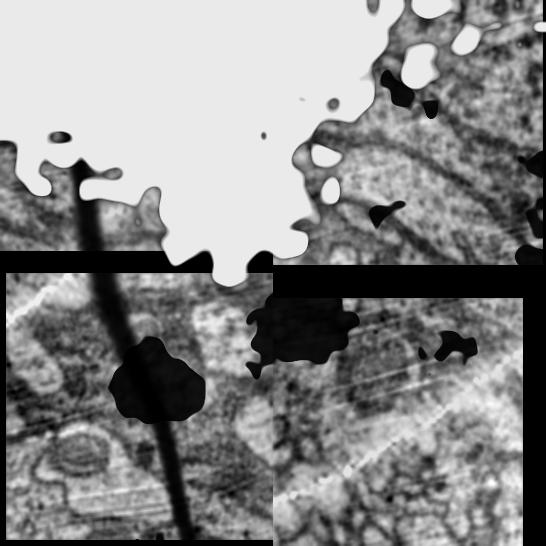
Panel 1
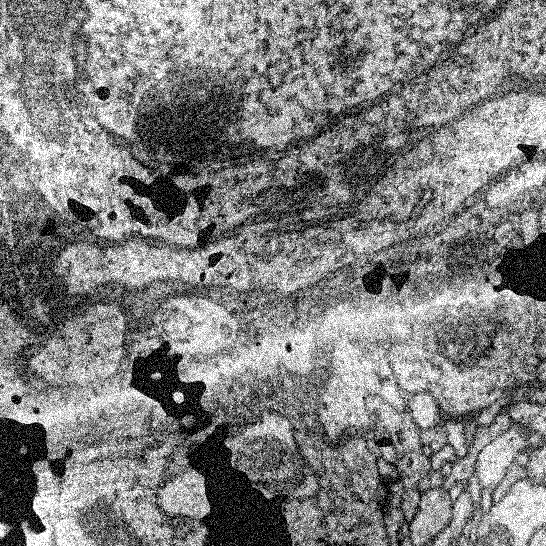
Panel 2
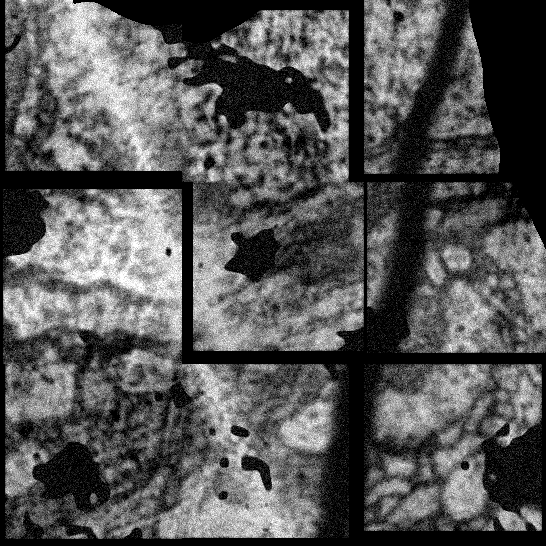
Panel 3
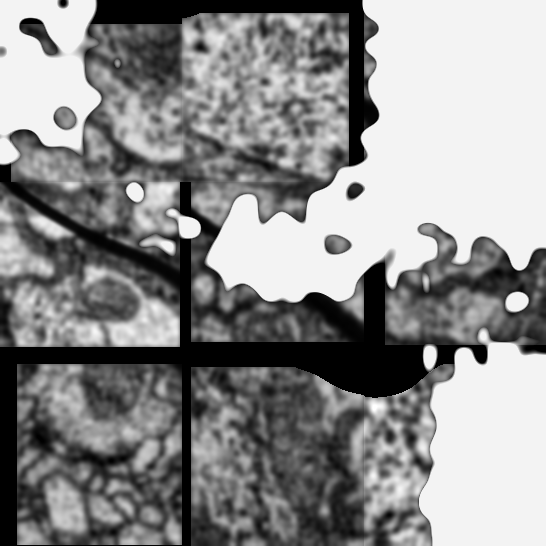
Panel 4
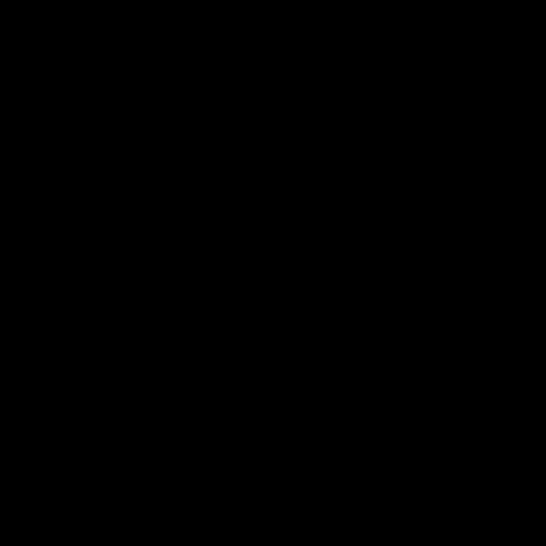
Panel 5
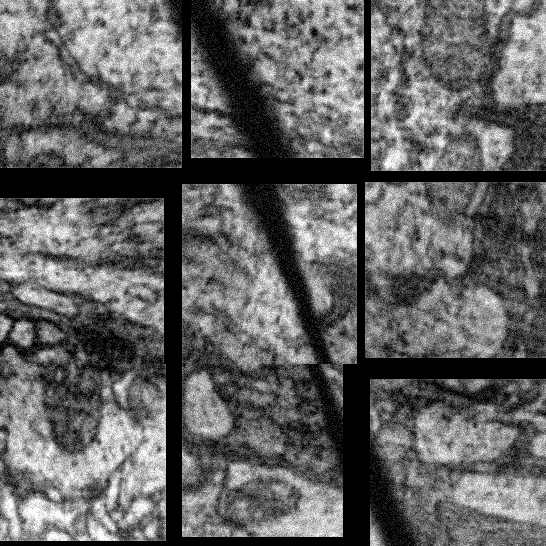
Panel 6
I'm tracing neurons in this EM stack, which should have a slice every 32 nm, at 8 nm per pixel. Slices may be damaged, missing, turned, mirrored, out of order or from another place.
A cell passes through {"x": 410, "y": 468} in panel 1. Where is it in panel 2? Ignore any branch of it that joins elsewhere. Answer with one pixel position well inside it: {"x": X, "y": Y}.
{"x": 435, "y": 439}

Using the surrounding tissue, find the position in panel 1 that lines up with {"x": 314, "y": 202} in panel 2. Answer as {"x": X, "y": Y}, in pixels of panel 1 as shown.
{"x": 7, "y": 200}

